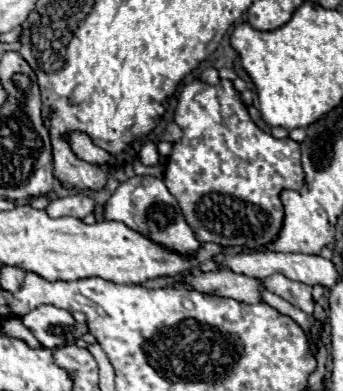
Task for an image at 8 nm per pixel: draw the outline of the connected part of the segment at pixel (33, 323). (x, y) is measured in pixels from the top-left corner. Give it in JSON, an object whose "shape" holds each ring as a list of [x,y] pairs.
{"shape":[[[38,306],[22,318],[22,324],[38,338],[46,348],[56,348],[62,342],[76,340],[82,334],[82,328],[76,324],[70,312],[64,312],[56,306]]]}

